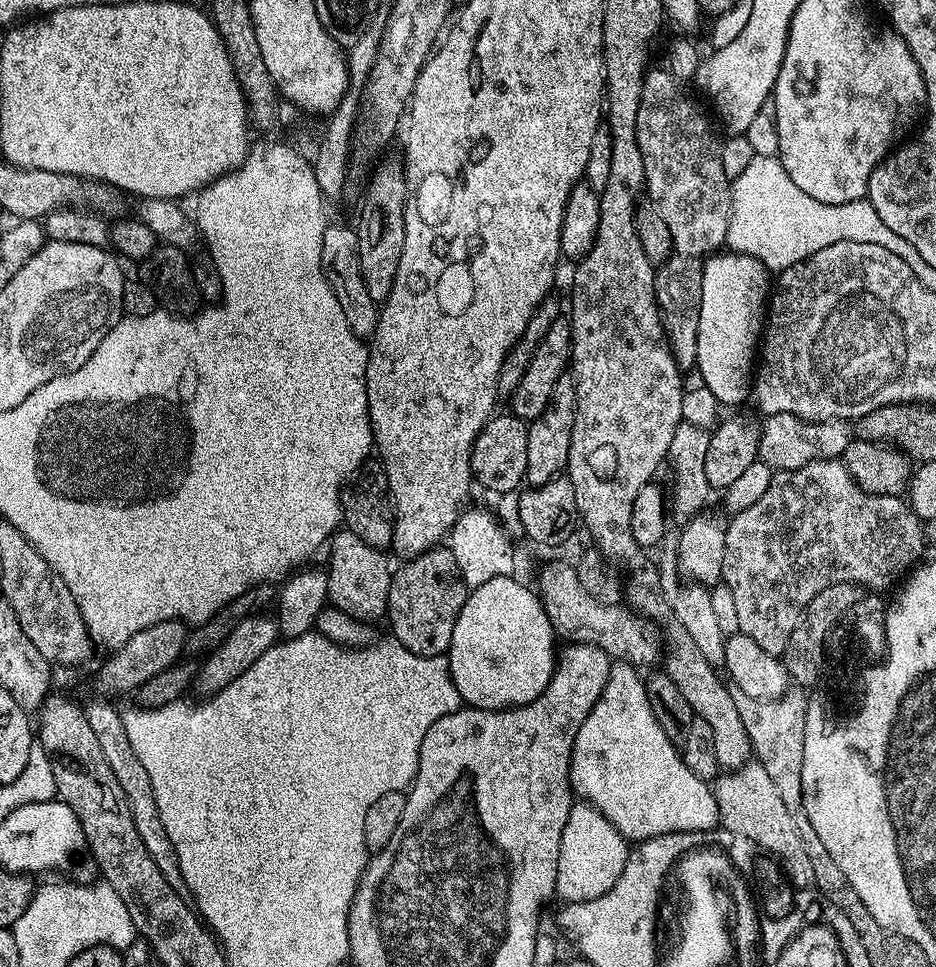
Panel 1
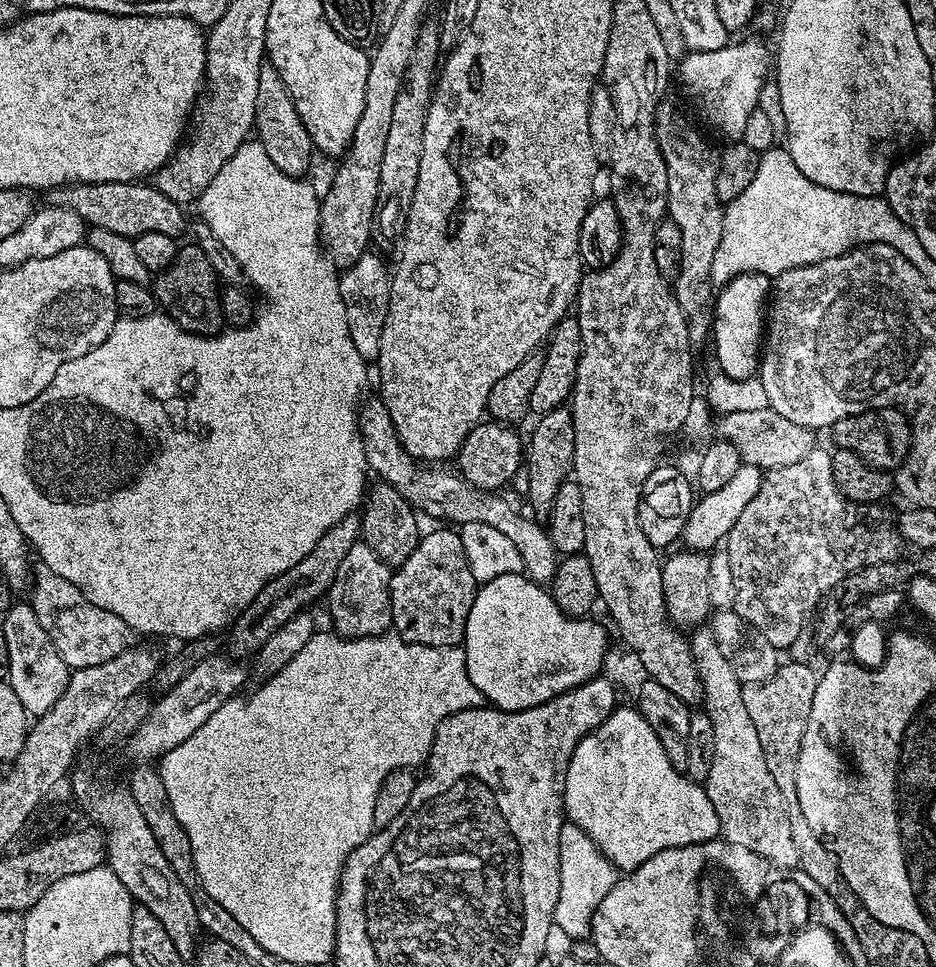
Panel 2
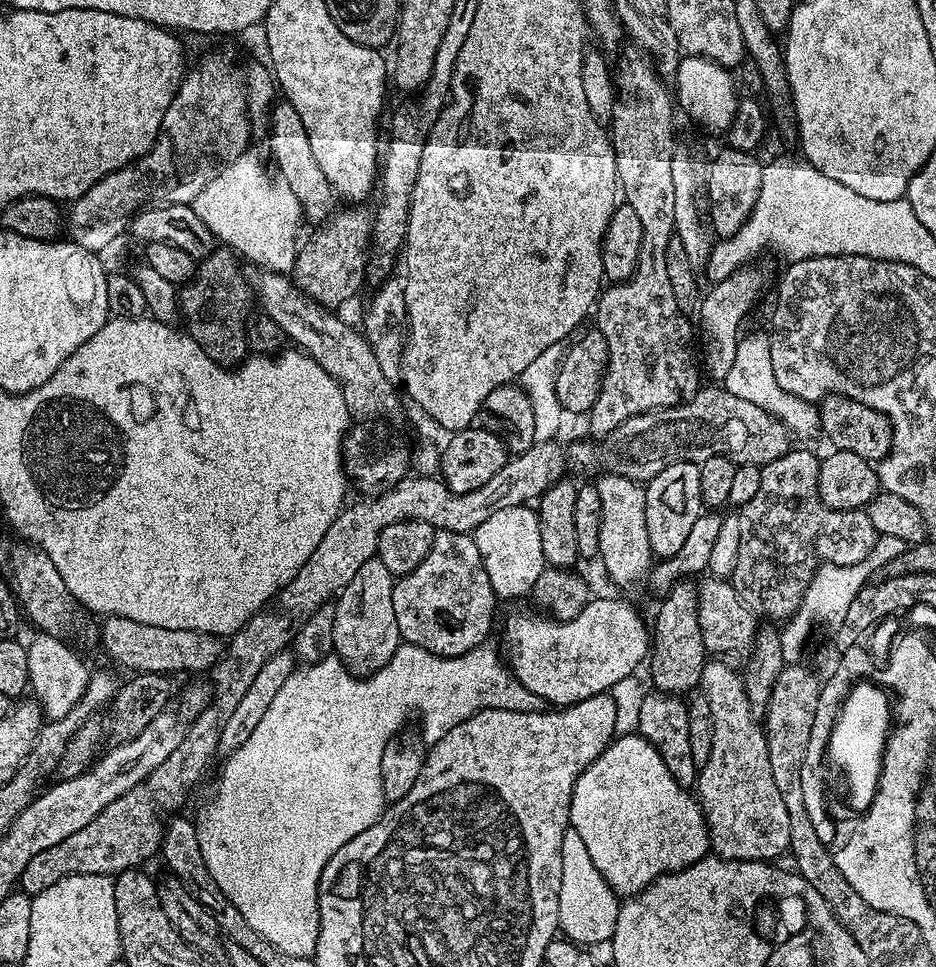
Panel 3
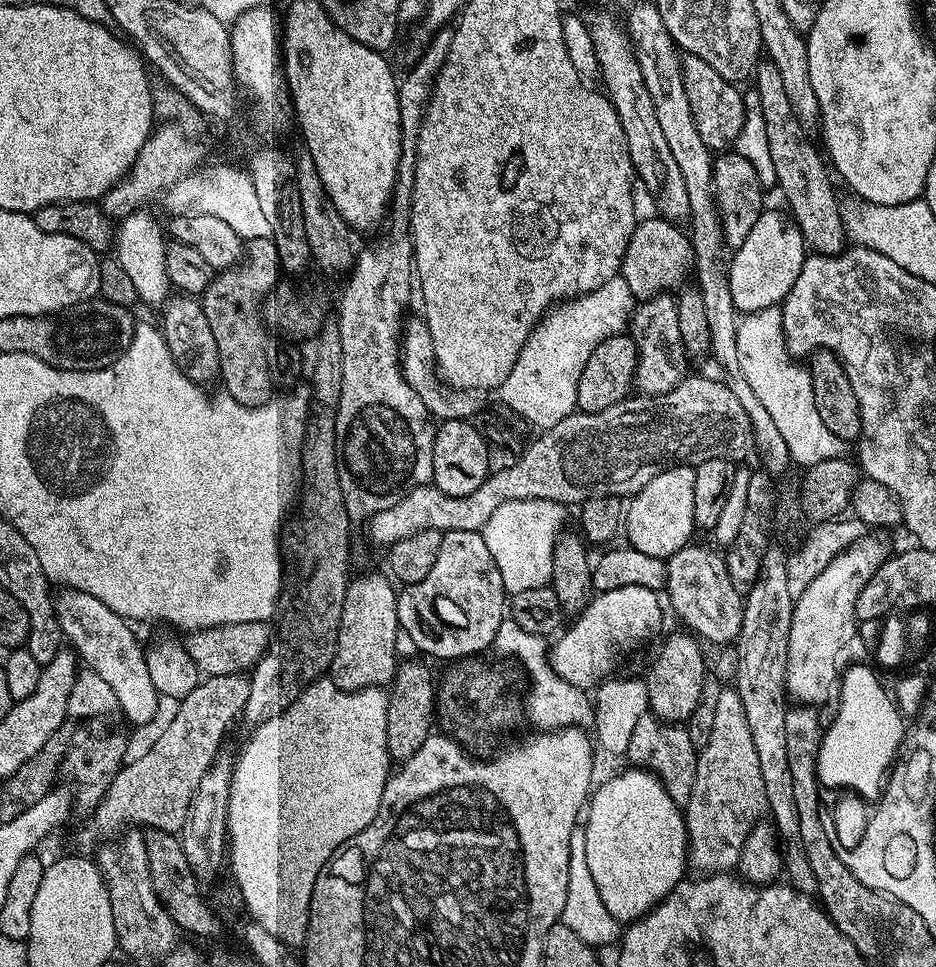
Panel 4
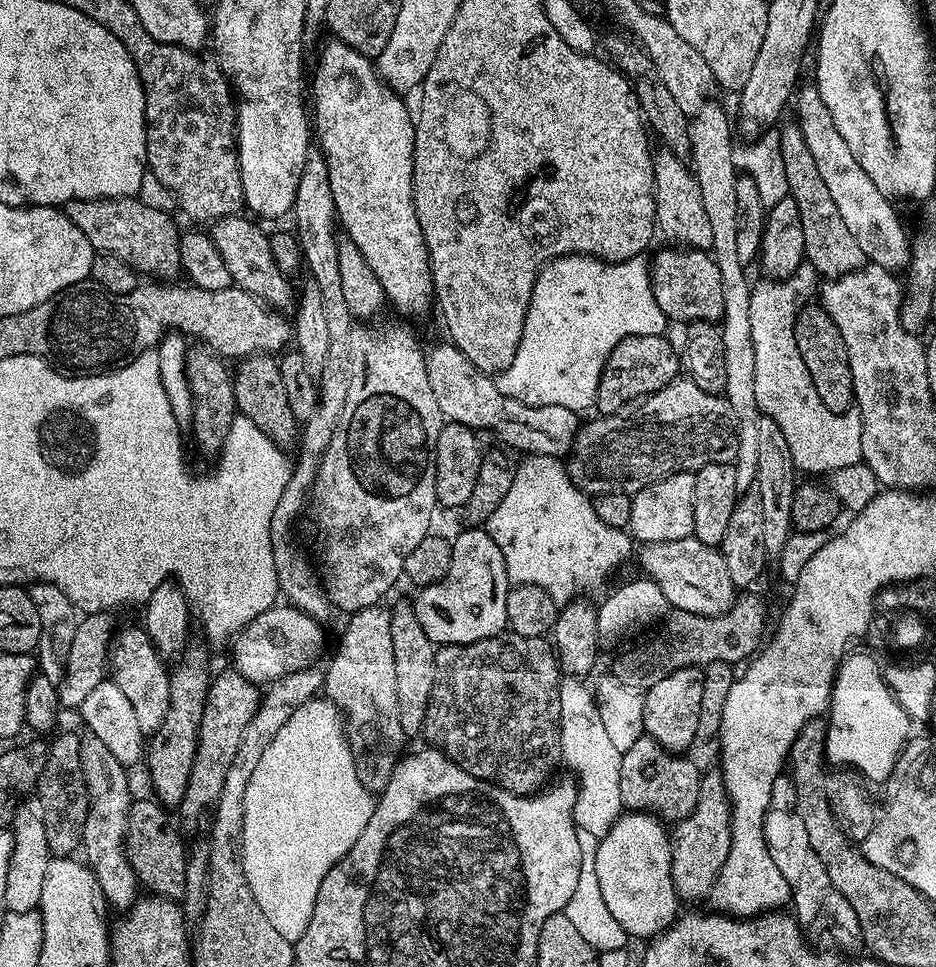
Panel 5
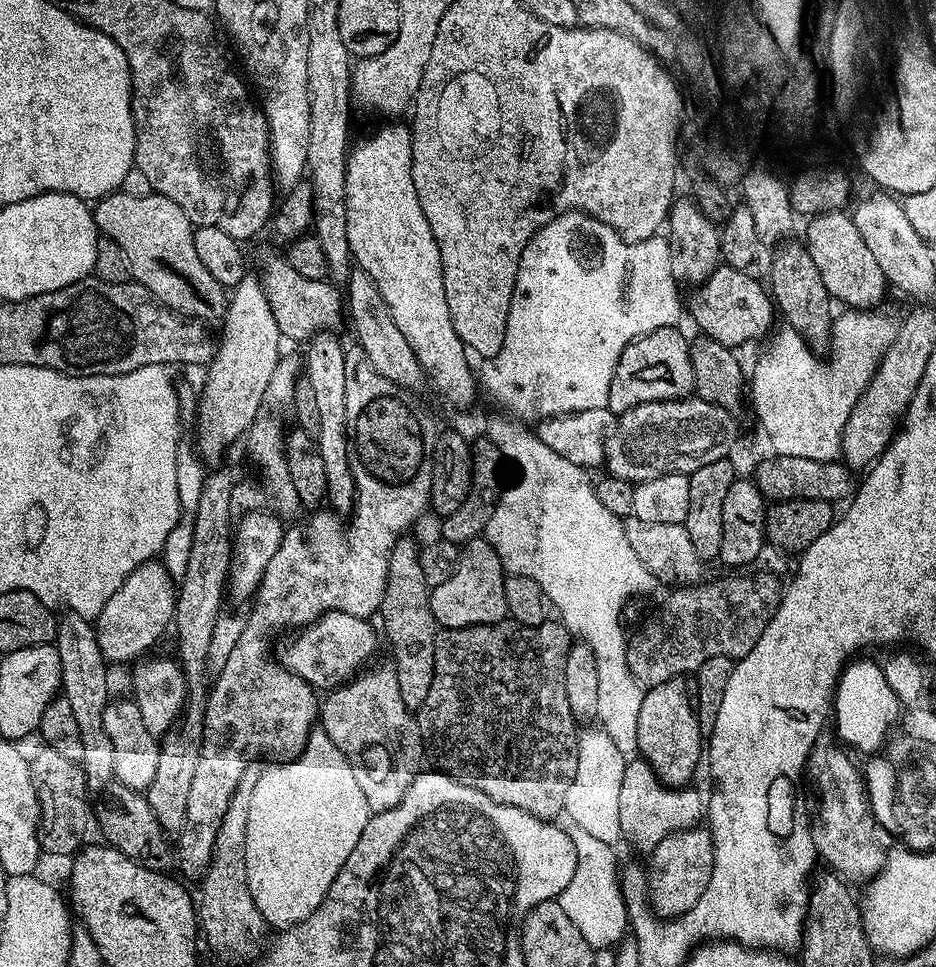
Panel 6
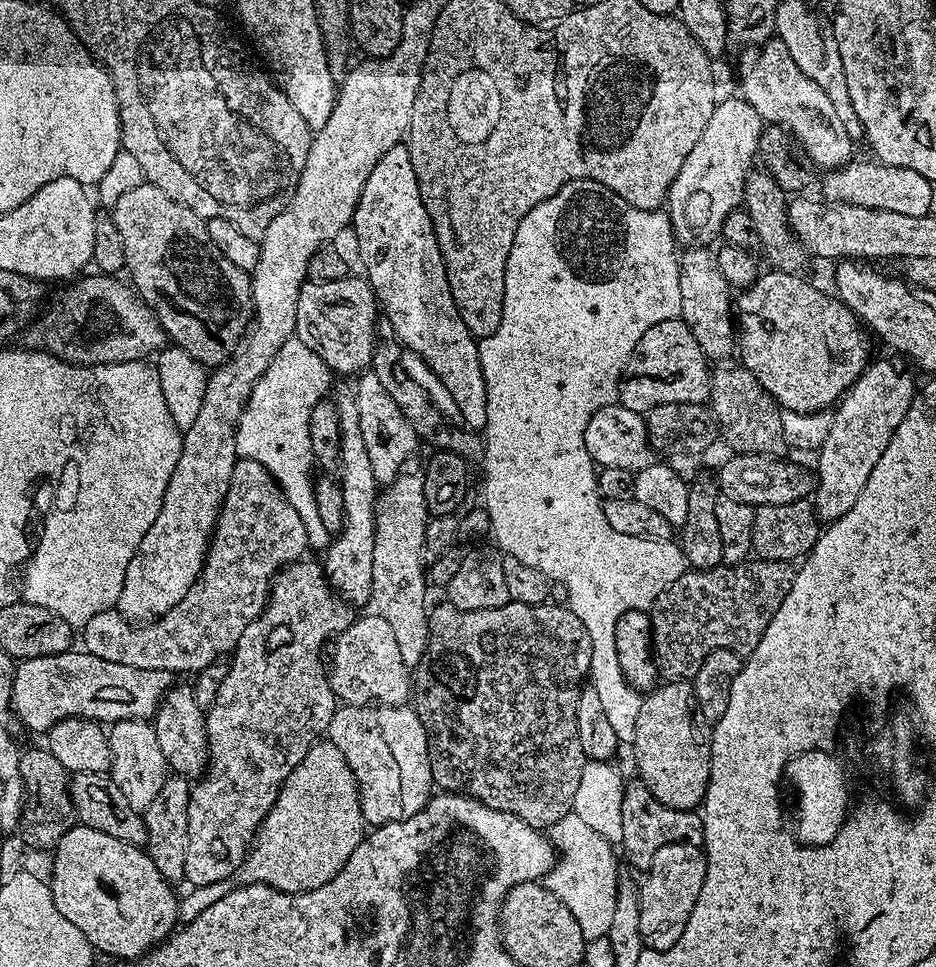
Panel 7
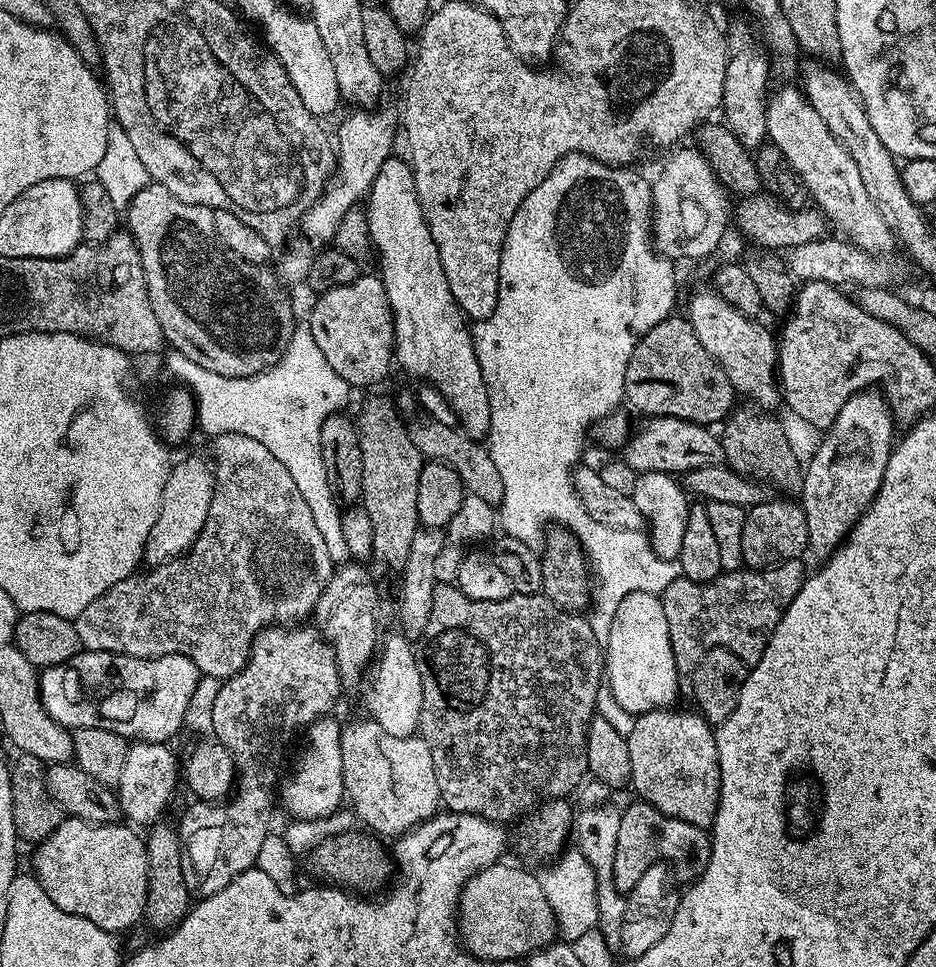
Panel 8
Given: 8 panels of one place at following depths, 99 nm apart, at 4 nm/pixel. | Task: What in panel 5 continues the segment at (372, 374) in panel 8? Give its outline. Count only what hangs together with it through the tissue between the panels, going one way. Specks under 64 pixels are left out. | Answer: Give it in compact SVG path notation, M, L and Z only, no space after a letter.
M244 214L223 216L221 220L211 221L210 235L218 254L222 254L222 262L226 262L226 270L230 270L230 278L235 287L254 294L270 308L291 309L294 304L293 281L284 276L282 270L278 270L269 233L264 233L259 226L261 227L255 219Z

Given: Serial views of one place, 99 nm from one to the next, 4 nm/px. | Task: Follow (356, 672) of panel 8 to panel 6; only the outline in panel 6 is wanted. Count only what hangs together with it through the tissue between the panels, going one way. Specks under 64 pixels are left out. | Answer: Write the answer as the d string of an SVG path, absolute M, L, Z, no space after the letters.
M319 332L307 345L308 357L303 357L306 378L314 390L318 405L318 426L314 433L316 449L322 454L322 466L326 466L328 483L327 503L333 509L351 509L356 502L356 483L352 477L350 441L346 430L346 362L345 345L335 340L332 332Z

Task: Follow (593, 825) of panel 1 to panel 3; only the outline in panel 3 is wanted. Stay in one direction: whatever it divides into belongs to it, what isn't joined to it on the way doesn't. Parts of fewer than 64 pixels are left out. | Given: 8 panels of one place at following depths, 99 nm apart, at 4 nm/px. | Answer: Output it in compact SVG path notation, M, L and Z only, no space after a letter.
M569 826L566 834L562 834L562 890L558 890L559 931L572 943L581 946L611 940L621 903L616 889L608 885L602 874L598 874L598 866L594 866L590 859L586 842L582 842L578 830Z

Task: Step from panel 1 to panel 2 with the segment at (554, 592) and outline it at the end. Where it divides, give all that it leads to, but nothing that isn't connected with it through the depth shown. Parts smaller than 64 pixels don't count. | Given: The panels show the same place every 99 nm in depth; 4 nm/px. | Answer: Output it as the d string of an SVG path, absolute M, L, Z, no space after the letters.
M373 398L365 408L363 405L359 409L358 419L360 437L364 440L369 469L372 472L376 471L380 475L377 477L383 483L394 486L394 490L398 490L398 494L402 494L402 498L408 501L417 513L425 512L428 516L441 516L444 519L441 521L452 526L470 522L482 522L486 526L494 526L496 530L506 534L506 538L510 538L510 542L514 542L524 563L523 571L528 579L541 586L551 585L556 573L558 553L556 547L552 545L552 540L543 523L537 522L535 519L527 520L522 513L512 509L510 501L503 500L495 491L475 488L473 484L464 480L459 471L447 472L444 469L447 467L440 466L437 467L440 469L435 472L432 469L435 467L425 466L423 463L417 462L413 456L409 456L404 451L394 422L390 418L383 400Z

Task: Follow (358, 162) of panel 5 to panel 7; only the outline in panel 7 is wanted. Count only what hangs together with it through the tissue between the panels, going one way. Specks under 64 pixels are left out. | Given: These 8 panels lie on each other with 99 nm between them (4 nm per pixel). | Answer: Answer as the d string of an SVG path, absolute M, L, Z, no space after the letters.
M401 142L378 158L378 166L370 170L370 178L366 178L366 186L362 186L358 206L352 215L350 232L356 235L356 248L364 263L363 275L374 290L383 319L388 320L395 330L396 339L411 355L413 352L421 356L425 366L440 379L441 386L448 391L449 398L456 403L461 418L465 420L461 421L469 429L482 430L486 426L486 378L482 378L480 345L466 322L462 322L462 314L454 302L434 226L420 197L418 176L414 174L414 162L410 160L411 153L411 147Z

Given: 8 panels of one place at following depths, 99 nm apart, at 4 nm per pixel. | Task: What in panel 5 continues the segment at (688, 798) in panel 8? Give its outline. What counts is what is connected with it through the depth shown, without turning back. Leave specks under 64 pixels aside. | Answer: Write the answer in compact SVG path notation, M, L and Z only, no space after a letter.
M699 667L674 670L644 693L644 735L654 738L654 742L658 742L668 752L684 754L689 751L687 748L691 744L697 743L698 709L702 707L703 677L703 671Z

